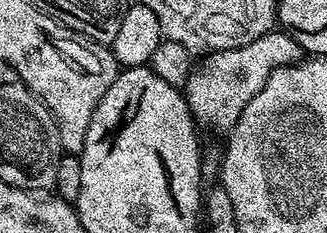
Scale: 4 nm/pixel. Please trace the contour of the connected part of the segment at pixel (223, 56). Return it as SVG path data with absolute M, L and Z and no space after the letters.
M283 30L275 31L265 31L263 36L238 49L201 55L193 63L182 91L184 101L188 104L188 111L192 113L193 121L201 129L209 128L210 131L221 134L231 132L250 98L254 98L254 94L258 94L262 86L266 86L272 71L275 68L300 63L302 49L298 46L298 42L294 42L294 38Z

